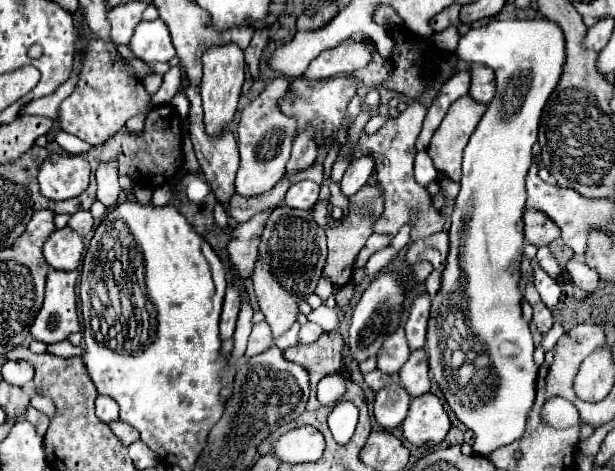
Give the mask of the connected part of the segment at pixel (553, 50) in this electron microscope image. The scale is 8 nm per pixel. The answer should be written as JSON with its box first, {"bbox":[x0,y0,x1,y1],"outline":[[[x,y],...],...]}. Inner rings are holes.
{"bbox":[426,18,566,454],"outline":[[[534,18],[534,20],[494,20],[482,28],[470,28],[458,42],[456,48],[456,56],[460,60],[466,62],[478,62],[478,64],[486,64],[488,68],[494,70],[496,74],[496,96],[492,98],[492,102],[488,104],[486,114],[482,116],[478,128],[474,130],[466,150],[464,150],[464,162],[462,162],[462,188],[460,194],[454,202],[454,212],[452,212],[452,226],[450,226],[450,254],[446,260],[446,268],[444,268],[444,276],[442,276],[442,288],[440,292],[434,296],[432,300],[432,312],[430,312],[430,326],[428,326],[428,344],[426,350],[430,352],[430,372],[434,374],[440,390],[444,392],[450,408],[456,412],[458,420],[462,424],[466,424],[466,428],[474,430],[476,434],[476,442],[474,442],[474,452],[476,454],[490,454],[502,446],[512,444],[514,440],[518,440],[524,434],[526,428],[526,416],[530,406],[534,404],[534,396],[536,396],[536,374],[538,374],[538,366],[532,360],[532,352],[534,352],[534,342],[532,342],[532,334],[528,324],[522,318],[522,308],[520,308],[520,288],[518,288],[518,280],[520,280],[520,260],[522,260],[522,246],[524,246],[524,226],[522,226],[522,214],[524,214],[524,202],[526,202],[526,188],[524,188],[524,178],[528,174],[530,168],[530,160],[532,160],[532,146],[536,142],[538,136],[538,124],[540,124],[540,116],[542,116],[542,108],[546,104],[546,100],[550,98],[550,94],[554,92],[554,88],[560,82],[562,70],[564,70],[564,62],[566,62],[566,40],[562,34],[562,28],[556,22],[550,22],[548,18]]]}

